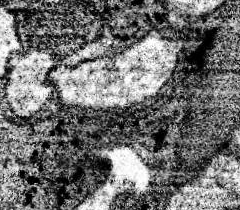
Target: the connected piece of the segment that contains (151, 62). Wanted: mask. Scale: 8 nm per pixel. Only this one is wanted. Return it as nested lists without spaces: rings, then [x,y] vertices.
[[[153,29],[132,48],[108,58],[96,58],[78,64],[76,68],[58,66],[48,74],[48,82],[58,90],[62,106],[80,106],[84,110],[110,110],[110,108],[128,108],[140,104],[146,98],[152,98],[168,82],[176,68],[178,46],[174,40],[161,36]]]

